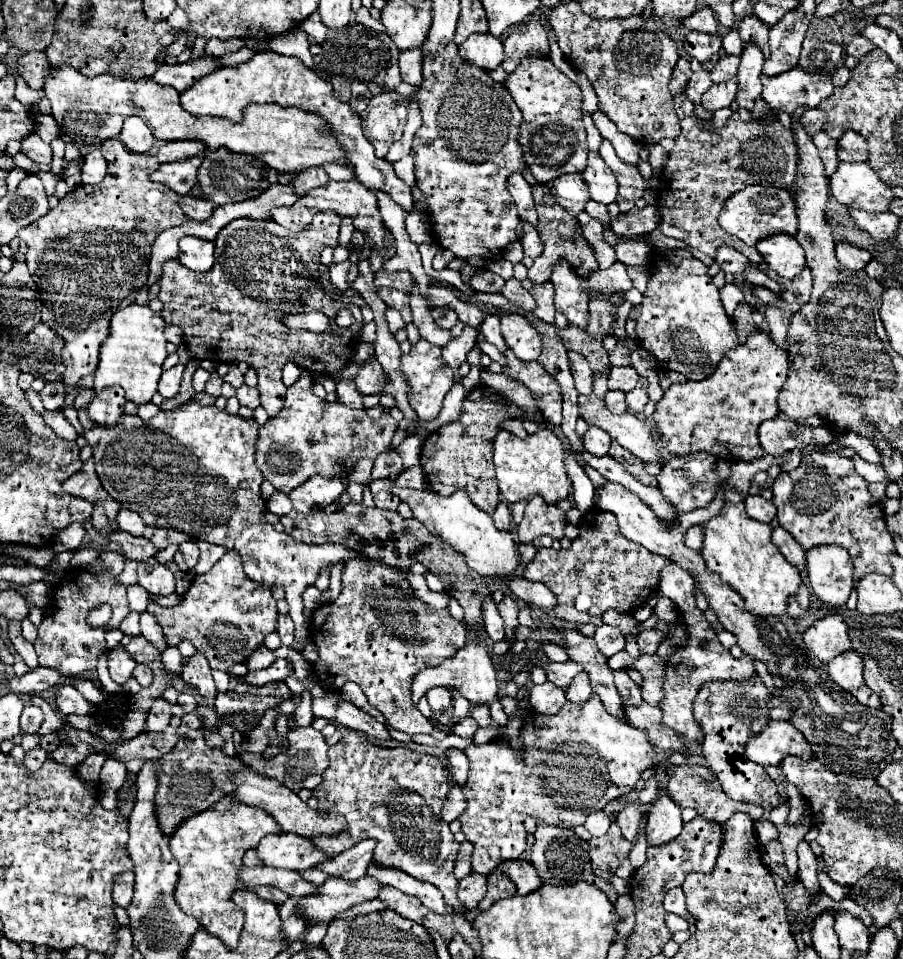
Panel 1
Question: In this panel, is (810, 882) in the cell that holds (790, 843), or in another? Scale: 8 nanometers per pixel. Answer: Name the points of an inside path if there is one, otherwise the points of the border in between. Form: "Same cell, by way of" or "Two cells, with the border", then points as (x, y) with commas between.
Two cells, with the border (796, 879), (798, 874), (797, 848), (799, 847), (799, 844), (805, 839)

